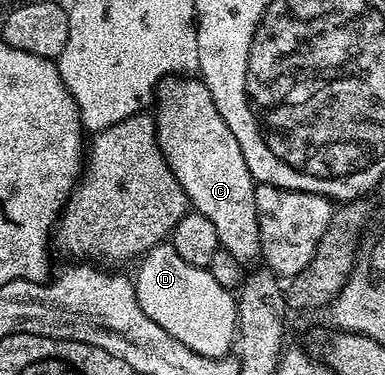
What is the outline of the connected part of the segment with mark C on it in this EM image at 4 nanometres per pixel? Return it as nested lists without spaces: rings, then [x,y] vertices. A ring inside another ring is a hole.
[[[169,75],[158,83],[152,114],[158,128],[158,144],[168,165],[176,181],[180,181],[191,208],[216,225],[219,248],[232,253],[243,265],[257,260],[262,246],[256,217],[256,184],[244,153],[240,153],[240,141],[224,125],[224,117],[220,117],[220,109],[216,109],[206,84],[198,77]]]

